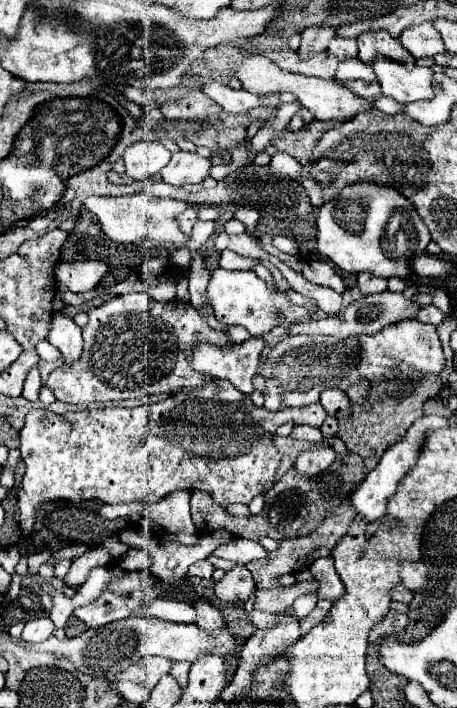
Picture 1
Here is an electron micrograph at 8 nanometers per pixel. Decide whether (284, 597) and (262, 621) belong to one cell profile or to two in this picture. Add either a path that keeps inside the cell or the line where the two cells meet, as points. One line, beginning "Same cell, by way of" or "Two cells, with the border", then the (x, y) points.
Two cells, with the border (255, 609), (278, 615)

